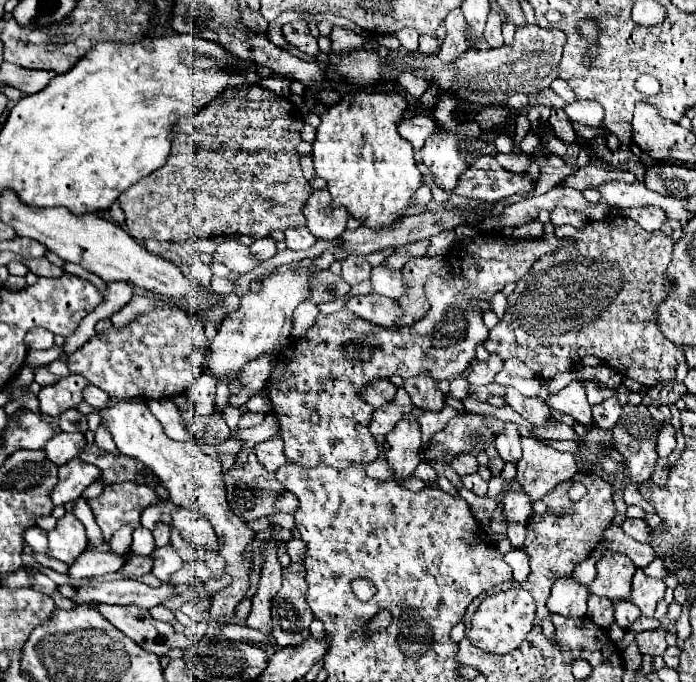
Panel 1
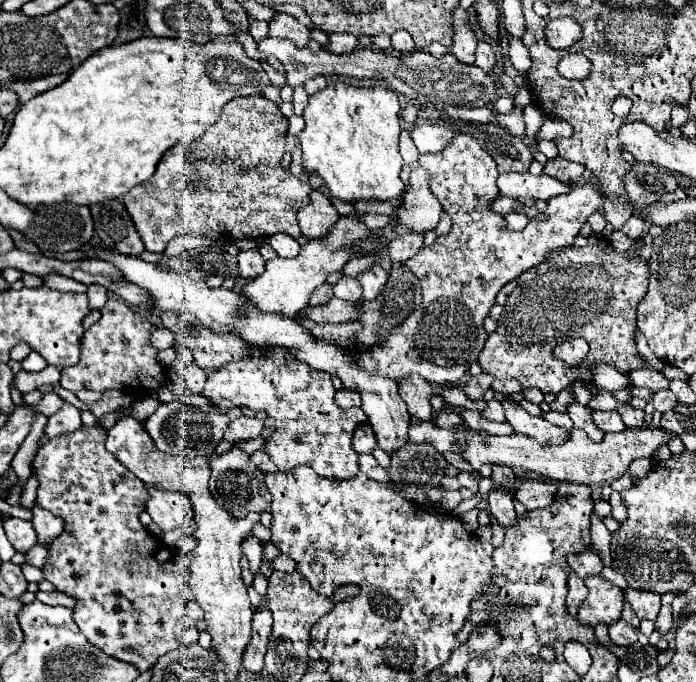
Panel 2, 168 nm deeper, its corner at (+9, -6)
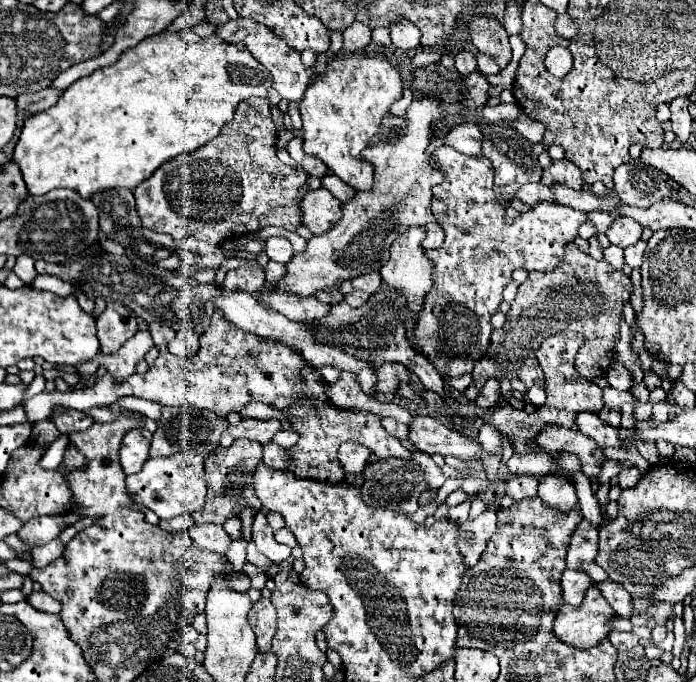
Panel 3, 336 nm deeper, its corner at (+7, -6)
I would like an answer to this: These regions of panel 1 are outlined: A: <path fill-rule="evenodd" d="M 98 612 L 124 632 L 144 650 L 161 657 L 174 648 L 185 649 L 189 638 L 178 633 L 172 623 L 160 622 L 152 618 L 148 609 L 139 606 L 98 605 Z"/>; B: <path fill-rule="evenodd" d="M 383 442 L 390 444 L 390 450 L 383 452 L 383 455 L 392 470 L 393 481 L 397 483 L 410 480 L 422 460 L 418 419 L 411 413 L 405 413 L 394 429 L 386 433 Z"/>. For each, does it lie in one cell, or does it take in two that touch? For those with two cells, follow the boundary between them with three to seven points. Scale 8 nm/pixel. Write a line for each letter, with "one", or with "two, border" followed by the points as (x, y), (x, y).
A: one
B: one

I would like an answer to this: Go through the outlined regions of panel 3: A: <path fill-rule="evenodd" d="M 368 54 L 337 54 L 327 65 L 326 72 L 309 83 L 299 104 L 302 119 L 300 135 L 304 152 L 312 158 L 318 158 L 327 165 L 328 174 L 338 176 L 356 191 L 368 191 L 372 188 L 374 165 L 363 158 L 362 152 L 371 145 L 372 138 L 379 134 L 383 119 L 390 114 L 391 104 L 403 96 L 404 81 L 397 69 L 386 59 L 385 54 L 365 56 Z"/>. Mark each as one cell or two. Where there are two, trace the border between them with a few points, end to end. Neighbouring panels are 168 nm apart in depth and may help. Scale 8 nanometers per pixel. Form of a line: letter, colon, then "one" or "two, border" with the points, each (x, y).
A: one

